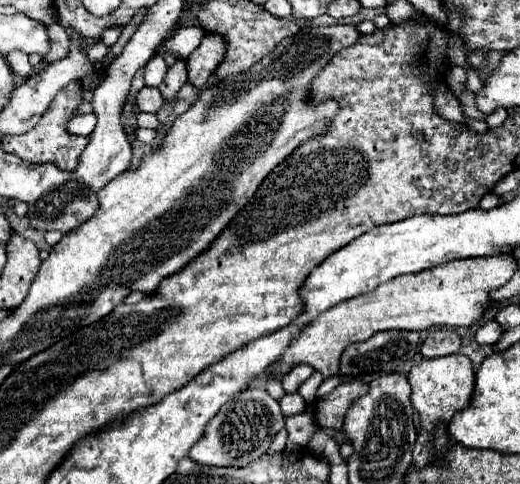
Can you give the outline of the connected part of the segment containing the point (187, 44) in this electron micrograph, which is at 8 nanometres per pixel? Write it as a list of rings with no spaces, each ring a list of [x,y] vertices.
[[[182,27],[176,31],[176,35],[172,39],[168,39],[164,43],[166,51],[170,51],[174,57],[178,55],[190,55],[202,41],[202,37],[206,35],[206,31],[200,27]]]

